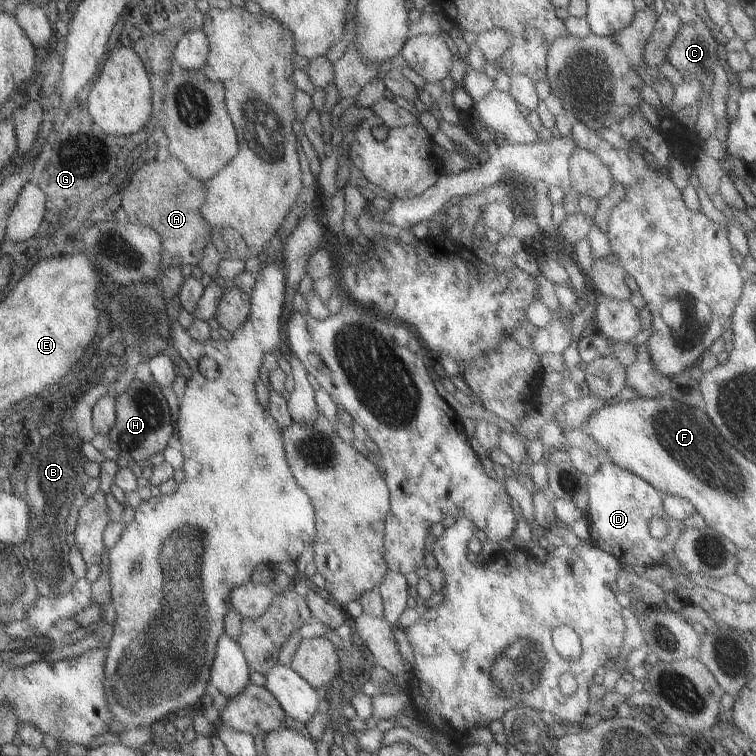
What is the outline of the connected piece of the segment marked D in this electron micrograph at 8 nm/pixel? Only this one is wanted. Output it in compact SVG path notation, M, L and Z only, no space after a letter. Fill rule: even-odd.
M601 463L599 468L593 474L586 475L587 478L587 533L588 540L597 548L616 558L621 566L642 566L649 568L651 566L661 566L666 564L666 559L673 557L673 546L677 536L683 532L682 521L669 518L663 508L661 508L661 498L663 493L632 472L621 468L613 463ZM650 527L661 528L662 535L654 538L649 535Z

